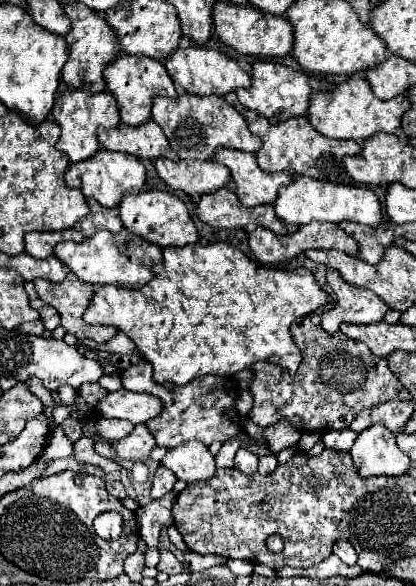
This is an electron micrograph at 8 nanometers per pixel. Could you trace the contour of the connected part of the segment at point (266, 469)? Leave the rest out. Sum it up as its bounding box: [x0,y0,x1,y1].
[258,455,278,475]

